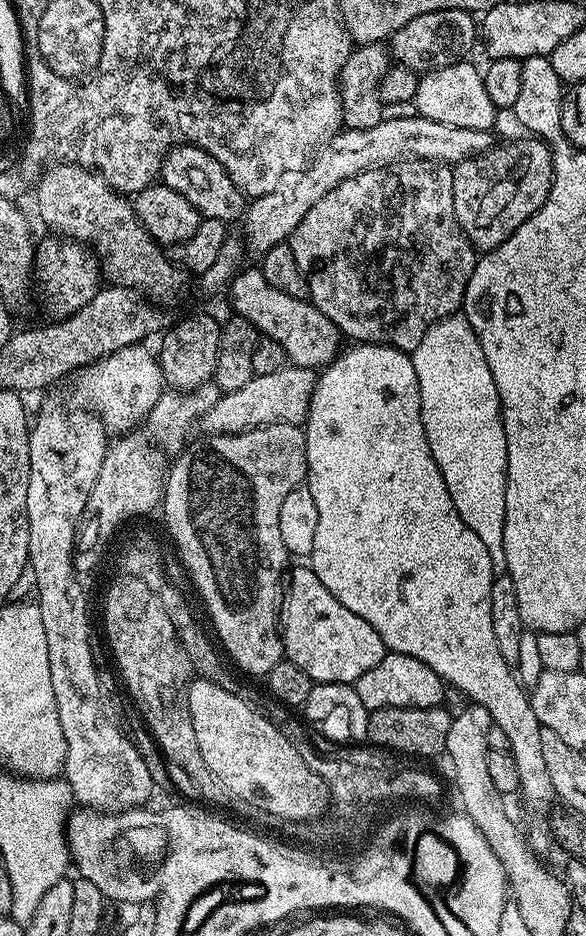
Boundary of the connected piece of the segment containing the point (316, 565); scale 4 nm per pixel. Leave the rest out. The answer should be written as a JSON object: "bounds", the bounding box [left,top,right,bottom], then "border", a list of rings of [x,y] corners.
{"bounds":[303,344,554,804],"border":[[[361,344],[348,346],[337,355],[331,364],[327,365],[317,375],[314,394],[310,398],[308,419],[303,425],[306,438],[306,462],[308,475],[306,486],[310,494],[314,494],[314,502],[318,506],[318,530],[314,530],[314,550],[310,557],[310,566],[314,574],[318,574],[318,582],[346,606],[346,610],[354,610],[358,618],[370,622],[374,630],[378,630],[378,638],[382,638],[388,652],[406,654],[410,658],[418,658],[418,662],[426,662],[434,674],[444,679],[445,685],[465,692],[471,703],[480,704],[490,710],[493,724],[502,726],[505,734],[510,734],[510,752],[514,764],[518,766],[519,795],[524,796],[528,804],[548,804],[554,800],[550,773],[546,771],[546,757],[540,749],[540,723],[538,714],[534,714],[529,693],[525,691],[516,674],[513,665],[502,658],[498,650],[498,641],[494,638],[494,626],[490,622],[490,586],[494,579],[490,554],[486,546],[466,522],[462,522],[458,510],[454,510],[454,502],[450,498],[450,490],[446,490],[446,482],[442,478],[442,470],[438,470],[438,462],[434,462],[434,454],[430,454],[430,446],[426,442],[426,430],[422,430],[422,410],[420,409],[420,395],[418,394],[418,374],[414,374],[414,362],[411,355],[399,352],[385,344]]]}

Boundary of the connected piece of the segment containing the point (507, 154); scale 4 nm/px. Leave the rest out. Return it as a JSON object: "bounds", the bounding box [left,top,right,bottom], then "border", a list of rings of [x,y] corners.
{"bounds":[452,138,552,253],"border":[[[539,138],[524,139],[528,140],[512,140],[505,148],[497,147],[480,156],[466,158],[452,168],[454,218],[458,218],[458,226],[477,253],[490,252],[502,242],[506,242],[506,238],[510,238],[510,234],[514,234],[518,226],[529,220],[548,200],[552,185],[552,151]]]}

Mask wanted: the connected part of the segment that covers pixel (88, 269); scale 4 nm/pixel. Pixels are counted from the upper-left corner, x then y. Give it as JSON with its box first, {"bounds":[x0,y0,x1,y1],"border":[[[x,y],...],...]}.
{"bounds":[34,234,102,318],"border":[[[48,234],[36,244],[36,263],[34,265],[34,288],[40,291],[40,304],[49,312],[49,317],[63,318],[72,316],[78,310],[82,310],[82,306],[86,306],[86,302],[90,302],[90,298],[94,298],[94,294],[102,287],[102,273],[100,265],[93,253],[89,251],[85,245],[78,240],[66,240],[63,236]]]}

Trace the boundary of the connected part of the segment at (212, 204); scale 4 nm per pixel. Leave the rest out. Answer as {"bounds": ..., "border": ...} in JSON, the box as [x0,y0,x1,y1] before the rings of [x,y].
{"bounds":[159,143,246,222],"border":[[[191,143],[177,144],[164,155],[159,179],[170,190],[178,190],[178,194],[182,194],[190,206],[200,211],[201,217],[231,222],[236,219],[239,221],[245,215],[246,197],[238,190],[238,186],[234,186],[222,162]]]}

